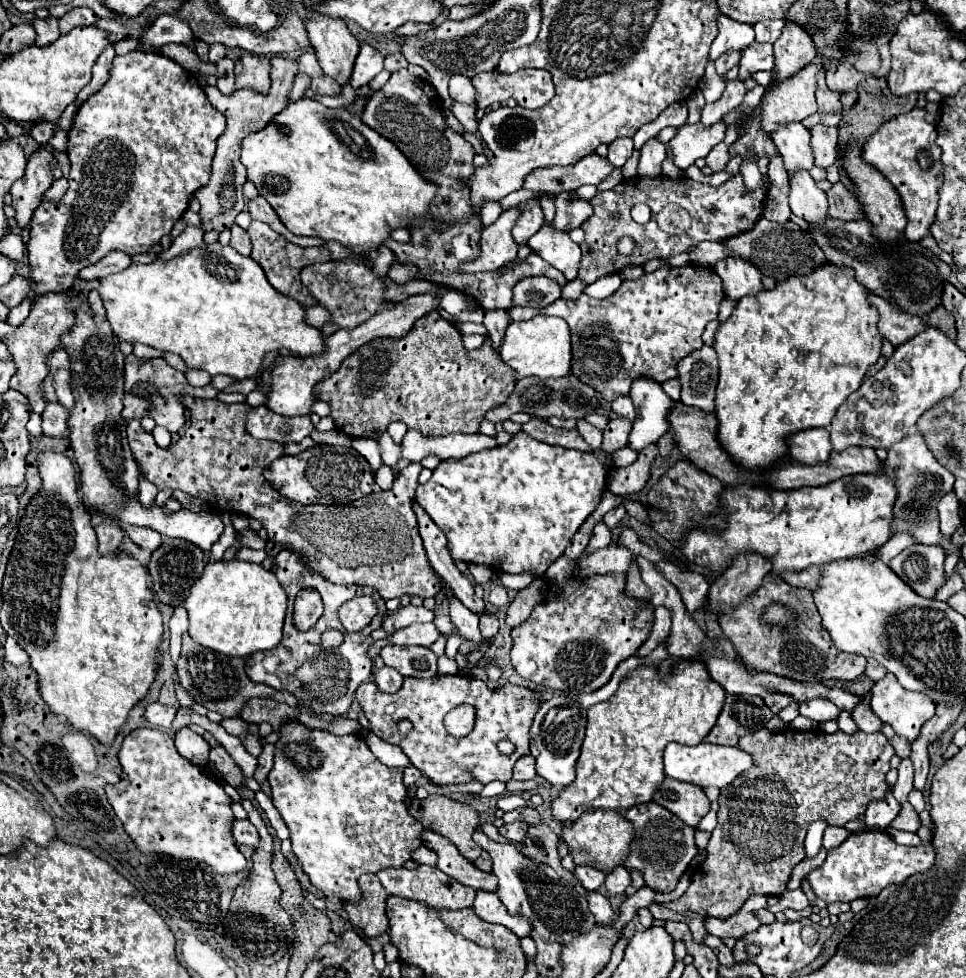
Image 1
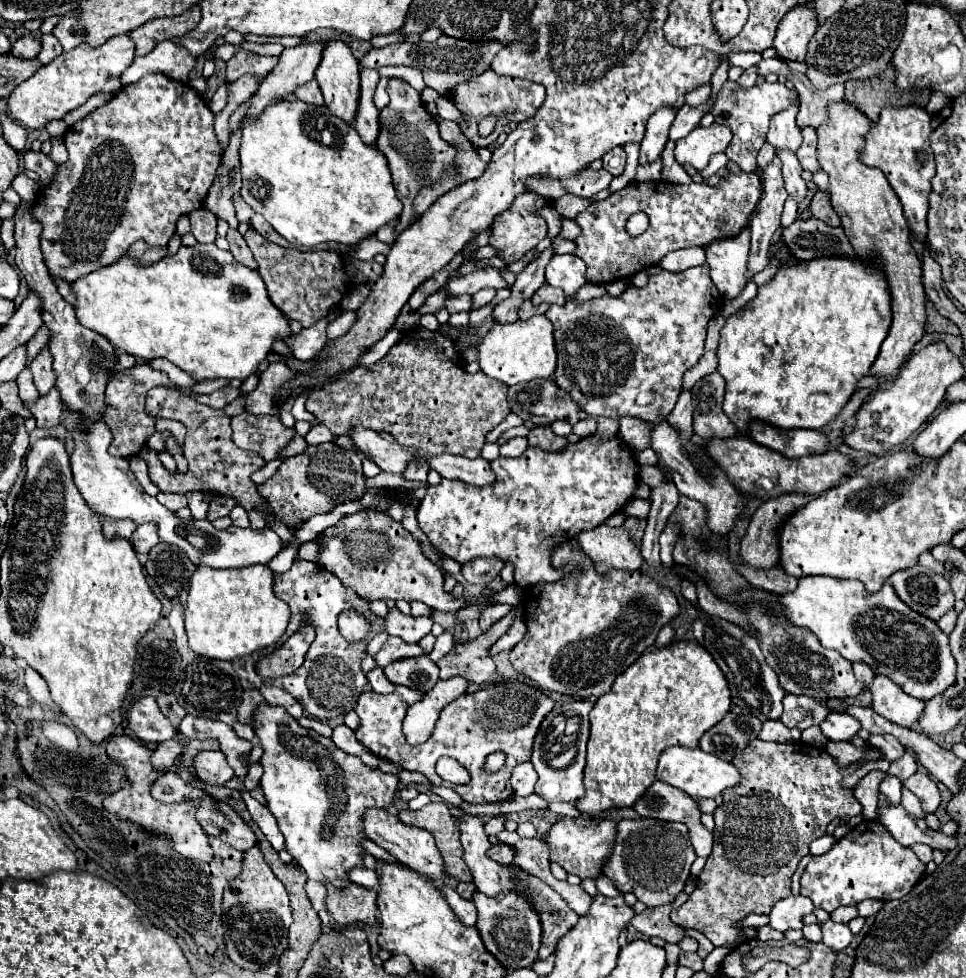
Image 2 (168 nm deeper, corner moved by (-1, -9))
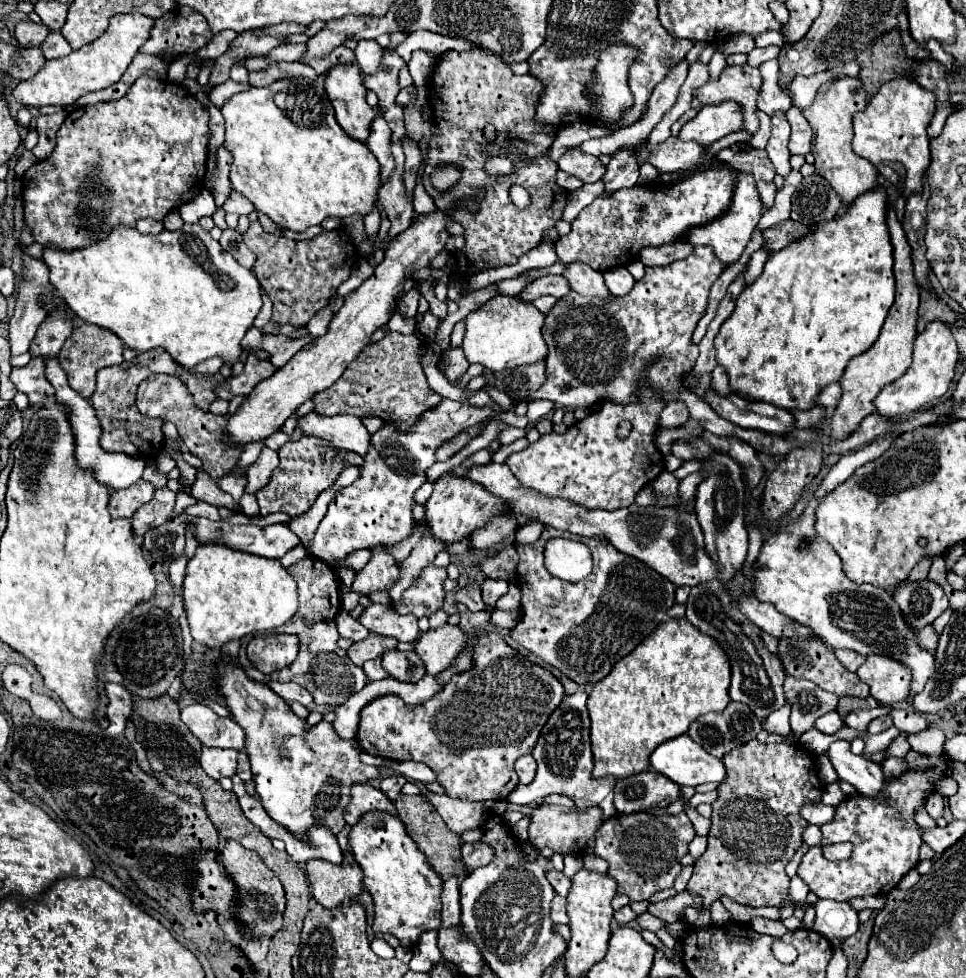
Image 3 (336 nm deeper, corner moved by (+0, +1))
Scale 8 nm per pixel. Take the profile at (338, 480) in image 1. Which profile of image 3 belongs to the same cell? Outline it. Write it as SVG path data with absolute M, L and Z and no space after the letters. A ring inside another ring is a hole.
M301 437L297 441L287 441L279 449L279 467L273 471L271 481L257 491L257 503L259 503L259 515L265 517L269 513L289 513L291 517L299 517L311 509L315 499L321 491L325 491L329 485L335 483L339 473L345 469L345 463L363 463L361 455L355 455L351 451L339 451L337 447L331 447L329 443L323 443L315 437Z

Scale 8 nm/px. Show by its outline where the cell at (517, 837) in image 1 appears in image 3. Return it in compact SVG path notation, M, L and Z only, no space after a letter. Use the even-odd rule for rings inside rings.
M481 841L463 843L463 845L461 845L461 861L463 861L463 865L465 865L467 871L473 871L473 869L477 869L477 867L487 865L491 859L493 859L491 847L487 847L487 845L481 843Z

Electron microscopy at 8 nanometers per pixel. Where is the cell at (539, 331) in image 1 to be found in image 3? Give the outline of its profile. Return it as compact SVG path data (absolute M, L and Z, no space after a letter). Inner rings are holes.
M497 295L481 309L465 317L465 335L461 349L469 363L481 363L487 371L515 369L525 363L537 363L547 357L547 345L541 335L543 313L533 303L509 295Z

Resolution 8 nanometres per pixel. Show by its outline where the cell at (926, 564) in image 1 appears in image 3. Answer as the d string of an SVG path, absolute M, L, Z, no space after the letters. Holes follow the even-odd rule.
M929 579L917 583L899 583L893 599L901 609L905 623L913 631L921 631L923 627L931 625L949 607L943 589Z

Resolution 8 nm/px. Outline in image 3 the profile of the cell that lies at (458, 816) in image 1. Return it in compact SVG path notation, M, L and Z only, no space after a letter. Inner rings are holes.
M399 795L399 799L395 801L395 809L397 809L397 815L403 821L409 837L417 843L417 847L427 857L427 863L433 867L433 871L437 875L441 875L441 877L451 877L451 875L461 877L461 875L465 875L463 863L459 863L461 839L459 839L459 835L455 835L453 831L447 829L447 825L443 823L443 819L435 811L435 807L431 807L427 803L425 795Z

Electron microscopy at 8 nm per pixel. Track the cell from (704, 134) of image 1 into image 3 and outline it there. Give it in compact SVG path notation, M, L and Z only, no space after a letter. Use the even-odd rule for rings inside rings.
M721 101L719 105L703 105L703 109L683 125L679 137L683 141L697 141L707 147L729 133L743 129L743 107L735 101Z

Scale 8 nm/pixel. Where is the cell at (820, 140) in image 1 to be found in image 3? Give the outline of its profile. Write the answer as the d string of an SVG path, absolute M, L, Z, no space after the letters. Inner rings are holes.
M791 107L787 111L787 119L791 123L791 137L789 137L789 151L793 155L807 155L811 147L811 127L807 119L803 119L803 113L797 107Z

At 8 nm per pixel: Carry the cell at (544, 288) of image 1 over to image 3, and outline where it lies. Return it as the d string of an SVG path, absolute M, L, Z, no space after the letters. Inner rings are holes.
M545 275L545 277L535 279L531 285L527 285L527 289L519 297L523 301L535 301L537 297L543 297L543 295L553 295L553 297L561 299L569 291L571 291L571 287L569 287L569 281L565 277L561 277L561 275Z

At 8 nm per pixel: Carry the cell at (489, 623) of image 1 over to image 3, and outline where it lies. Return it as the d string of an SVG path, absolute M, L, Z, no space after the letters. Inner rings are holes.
M485 579L481 583L481 593L483 593L483 601L489 607L495 607L497 599L507 591L507 581L505 579Z

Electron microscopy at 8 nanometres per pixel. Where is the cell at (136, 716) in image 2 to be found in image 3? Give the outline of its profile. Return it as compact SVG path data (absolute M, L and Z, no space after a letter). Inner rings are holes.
M105 683L105 693L109 697L107 703L109 727L105 731L111 735L119 735L123 733L125 721L131 715L131 693L119 683Z

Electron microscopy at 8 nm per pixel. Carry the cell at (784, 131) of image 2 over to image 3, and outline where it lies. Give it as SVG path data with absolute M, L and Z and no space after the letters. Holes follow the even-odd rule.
M777 59L761 63L759 71L761 71L761 77L763 77L763 85L761 85L761 91L759 91L757 107L761 111L765 111L767 115L773 115L775 111L787 111L791 107L791 99L777 85L777 75L779 75Z

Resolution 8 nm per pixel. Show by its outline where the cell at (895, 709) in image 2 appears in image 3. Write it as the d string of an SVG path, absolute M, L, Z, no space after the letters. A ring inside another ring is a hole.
M867 655L865 663L857 669L857 675L869 685L871 697L883 705L901 703L909 695L909 667L887 655Z

